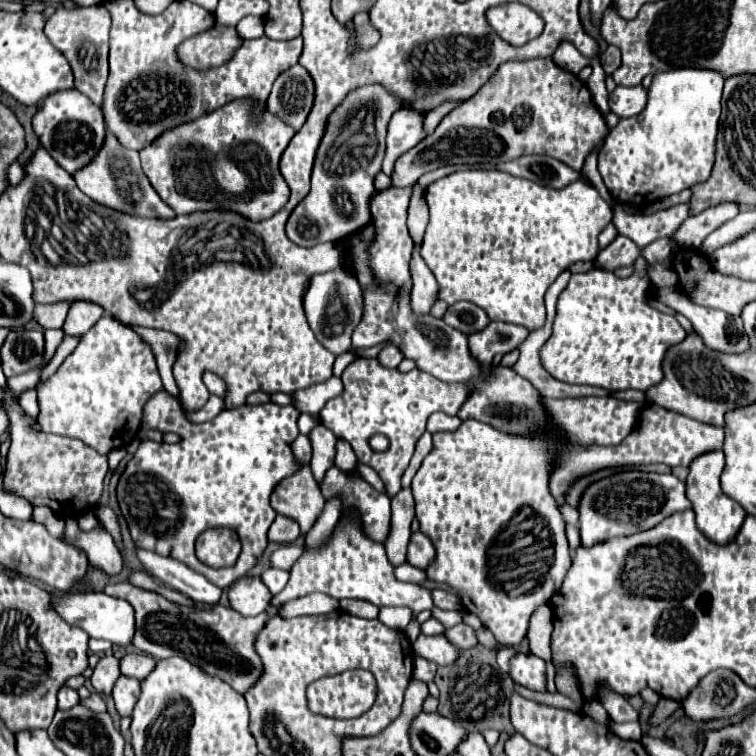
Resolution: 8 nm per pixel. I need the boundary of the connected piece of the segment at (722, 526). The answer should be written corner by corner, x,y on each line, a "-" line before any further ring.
722,451
706,453
704,457
698,457
698,461
694,461
694,465
690,465
690,473
686,479
686,495
696,513
696,525
710,541
714,541
718,545
726,545
730,539
734,539
746,519
746,511
742,509
742,505
738,505
734,499
726,497
720,489
722,469
724,469
724,453

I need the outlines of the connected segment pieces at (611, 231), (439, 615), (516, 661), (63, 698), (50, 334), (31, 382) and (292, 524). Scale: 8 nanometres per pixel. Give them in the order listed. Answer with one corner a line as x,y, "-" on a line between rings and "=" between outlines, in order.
608,223
606,225
606,229
600,233
600,237
598,237
598,241
600,241
600,249
604,249
606,245
610,245
612,241
614,241
614,237
618,235
618,231
616,231
616,227
614,227
614,223
=
436,607
436,609
432,611
432,617
438,619
446,628
451,628
463,622
462,612
459,610
450,611
=
516,653
510,659
510,677
514,683
532,689
546,691
546,663
532,653
=
62,687
58,691
58,709
70,709
74,705
80,703
80,697
78,697
78,691
72,689
72,687
=
46,329
44,337
46,337
46,359
50,359
54,355
54,351
58,349
58,345
62,343
64,331
62,329
=
34,371
34,373
24,373
24,375
9,378
7,384
12,391
12,395
14,395
14,399
18,401
24,391
38,385
38,379
40,379
40,371
=
278,515
270,527
268,539
276,543
292,543
300,535
300,527
294,519
288,519
284,515

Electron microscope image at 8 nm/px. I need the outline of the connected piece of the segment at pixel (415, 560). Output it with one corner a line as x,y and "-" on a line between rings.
420,531
412,533
408,543
408,563
426,569
432,557
434,557
434,547
430,545
430,539

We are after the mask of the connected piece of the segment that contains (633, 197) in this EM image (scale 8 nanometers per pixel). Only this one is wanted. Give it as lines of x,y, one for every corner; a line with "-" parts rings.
678,67
654,75
646,109
638,117
634,115
620,119
620,123
608,133
604,145
598,151
598,171
616,201
630,201
626,205
642,209
660,197
690,189
694,183
706,181
710,177
714,165
714,143
718,133
722,87
722,73
712,69

